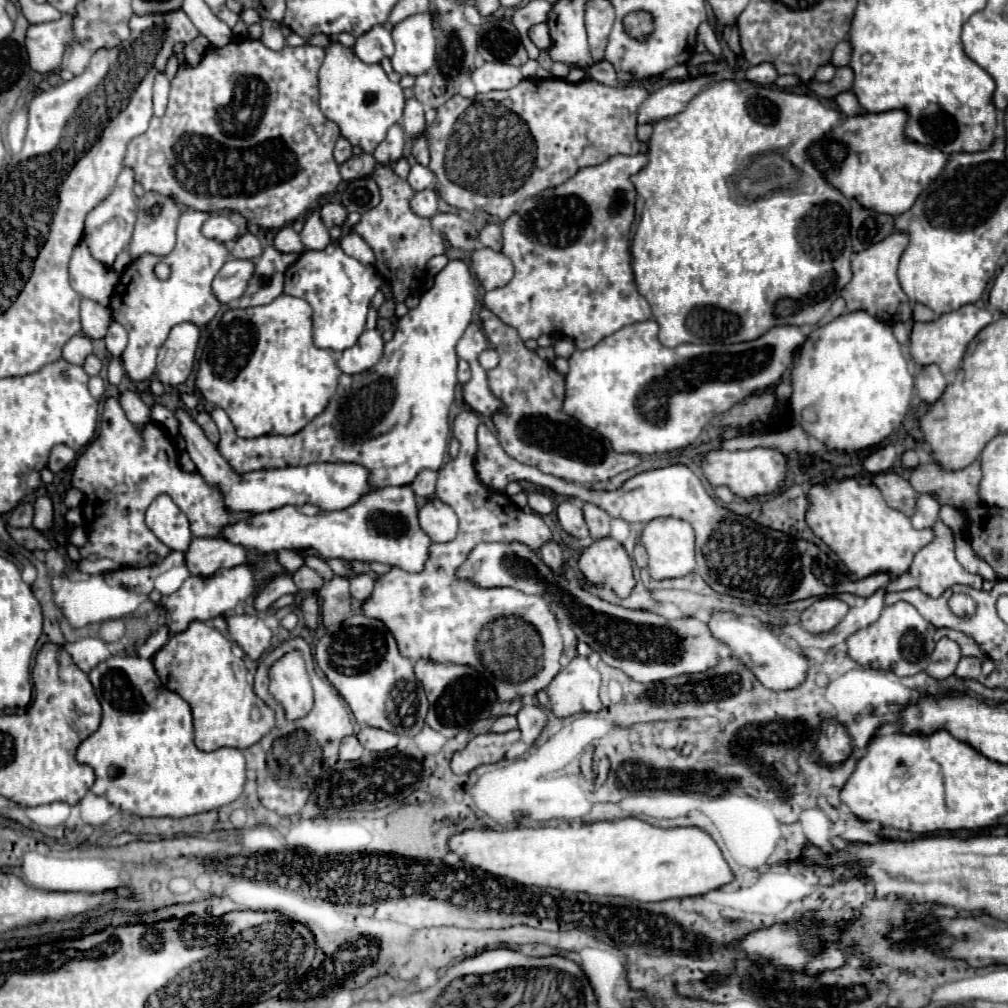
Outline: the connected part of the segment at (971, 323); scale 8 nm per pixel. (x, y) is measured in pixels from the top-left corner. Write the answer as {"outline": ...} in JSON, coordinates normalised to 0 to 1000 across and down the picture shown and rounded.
{"outline":[[[955,303],[949,309],[943,309],[939,313],[934,313],[928,318],[922,320],[908,320],[906,322],[906,330],[904,330],[904,354],[908,360],[912,362],[932,362],[932,366],[936,370],[943,370],[949,368],[953,364],[955,358],[955,350],[961,342],[961,338],[981,320],[985,320],[987,314],[969,303]]]}

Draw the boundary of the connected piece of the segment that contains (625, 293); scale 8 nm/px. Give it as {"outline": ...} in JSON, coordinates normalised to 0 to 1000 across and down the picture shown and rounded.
{"outline":[[[634,152],[634,154],[610,154],[606,158],[602,158],[596,164],[590,166],[580,166],[576,170],[572,170],[564,180],[561,180],[559,184],[551,186],[551,188],[543,188],[539,191],[535,191],[533,195],[523,197],[517,207],[513,211],[509,211],[501,221],[499,221],[499,251],[509,259],[511,263],[511,275],[497,287],[489,287],[483,289],[481,293],[481,305],[485,309],[489,309],[493,314],[497,314],[497,318],[501,318],[503,322],[511,324],[515,328],[515,334],[519,338],[523,336],[535,336],[537,332],[549,332],[549,334],[566,334],[572,342],[572,346],[584,346],[588,342],[592,342],[598,334],[610,330],[612,326],[626,322],[626,320],[634,320],[634,318],[642,318],[646,316],[646,305],[642,301],[642,297],[638,293],[634,293],[632,285],[630,285],[630,277],[628,277],[628,267],[626,267],[626,253],[624,253],[624,227],[630,215],[630,186],[624,180],[624,176],[628,172],[632,172],[638,164],[642,162],[642,154]]]}

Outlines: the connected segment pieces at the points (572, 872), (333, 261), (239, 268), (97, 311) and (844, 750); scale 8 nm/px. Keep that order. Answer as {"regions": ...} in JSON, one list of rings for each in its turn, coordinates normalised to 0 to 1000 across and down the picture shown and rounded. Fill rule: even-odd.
{"regions":[[[[622,811],[612,814],[596,814],[586,818],[555,818],[555,820],[511,820],[511,822],[461,822],[443,834],[445,842],[463,858],[483,866],[517,874],[517,878],[541,878],[566,886],[614,888],[632,894],[658,894],[670,890],[689,890],[727,874],[727,866],[719,856],[709,834],[691,820],[652,822],[636,813]]],[[[326,241],[318,249],[303,249],[283,269],[281,291],[303,297],[311,307],[311,338],[314,344],[342,348],[350,344],[362,328],[366,299],[380,277],[370,265],[360,265],[354,257],[342,253],[336,241]]],[[[229,257],[221,263],[221,267],[215,271],[211,279],[211,289],[219,301],[229,301],[237,297],[247,277],[253,271],[253,259],[251,257]]],[[[82,297],[80,299],[80,322],[86,334],[102,336],[110,322],[110,309],[90,297]]],[[[826,713],[816,715],[809,745],[811,749],[814,749],[816,757],[820,759],[836,757],[844,747],[844,733],[840,729],[840,723]],[[816,723],[818,723],[818,731],[816,731]]]]}

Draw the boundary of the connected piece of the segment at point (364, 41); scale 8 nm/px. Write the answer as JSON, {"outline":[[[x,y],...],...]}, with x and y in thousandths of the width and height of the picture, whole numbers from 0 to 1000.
{"outline":[[[372,25],[364,33],[360,33],[352,43],[352,53],[362,63],[376,63],[382,57],[390,55],[390,39],[388,31],[380,25]]]}

